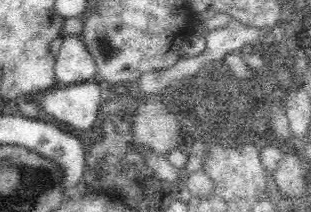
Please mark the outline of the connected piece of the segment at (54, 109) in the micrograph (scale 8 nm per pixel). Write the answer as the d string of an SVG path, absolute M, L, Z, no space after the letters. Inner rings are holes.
M79 82L55 85L34 95L44 118L70 125L80 131L90 130L101 107L101 89L98 83Z

